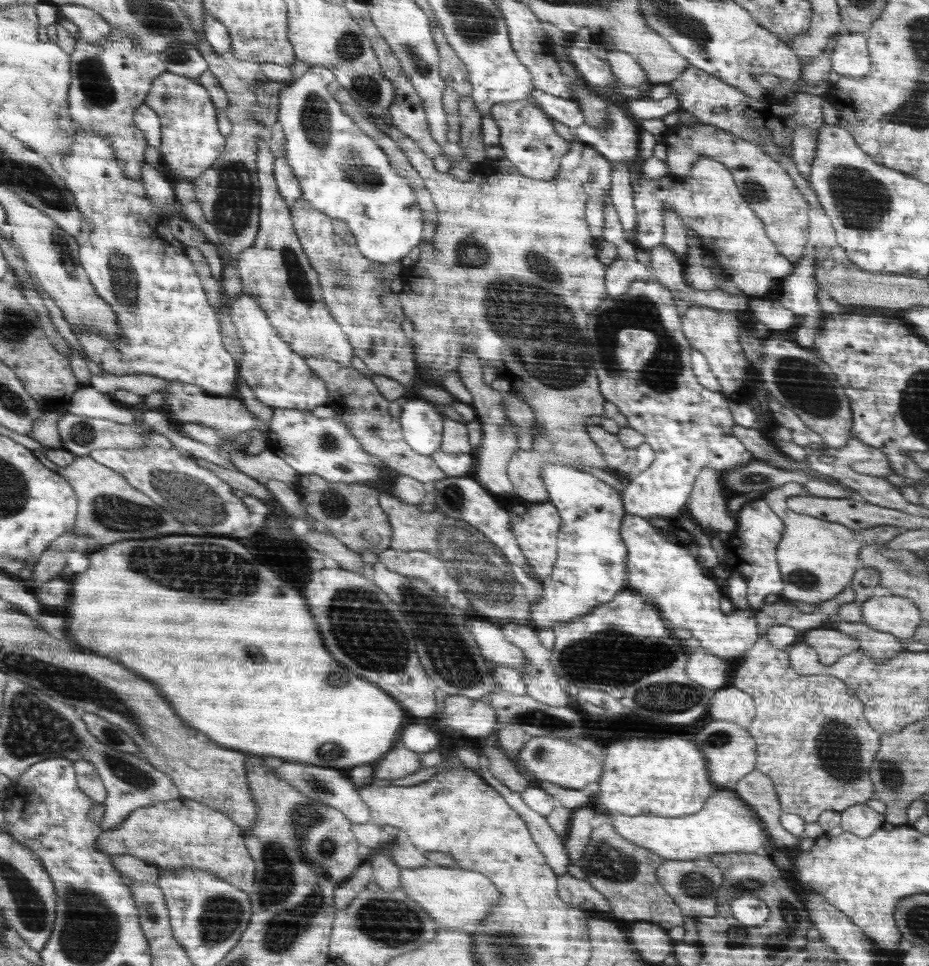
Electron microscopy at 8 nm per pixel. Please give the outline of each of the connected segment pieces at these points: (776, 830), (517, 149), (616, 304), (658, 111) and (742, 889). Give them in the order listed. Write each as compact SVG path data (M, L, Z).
M758 769L741 778L734 791L744 802L755 808L756 815L764 820L768 828L768 835L772 836L772 843L776 848L784 851L798 847L800 837L787 832L780 823L782 814L779 798L772 779L762 774Z
M529 99L500 102L491 109L494 122L500 131L500 144L508 159L522 174L539 181L558 176L562 158L569 150L570 142L556 133L554 125L542 109Z
M652 278L633 280L633 283L628 286L627 291L624 292L623 295L606 297L602 301L602 304L588 315L587 328L590 345L592 346L592 364L594 364L596 377L600 380L599 387L604 399L618 407L620 413L626 416L628 426L641 432L645 436L646 444L651 446L652 450L655 451L655 461L651 463L652 465L647 470L644 470L637 478L631 480L631 483L624 486L624 491L622 491L621 494L623 506L626 507L627 514L635 514L645 519L649 516L676 518L676 516L680 515L680 510L682 510L687 504L687 501L690 500L692 489L695 488L696 478L700 476L700 471L708 467L708 469L714 469L718 472L728 472L730 469L736 469L736 467L747 464L747 462L754 459L754 455L740 442L740 439L732 436L731 428L736 424L735 419L732 418L729 400L721 393L708 390L707 387L702 386L696 378L694 367L691 365L692 347L683 334L682 318L680 318L679 311L677 310L676 298L673 297L672 290L660 284L658 281L654 281Z
M668 94L666 97L653 95L644 99L627 101L626 112L634 120L641 122L644 119L662 119L664 115L678 109L680 109L679 98L675 94Z
M726 853L721 855L712 855L710 860L715 862L715 865L720 870L724 870L724 886L720 886L715 890L715 899L718 901L716 918L696 918L700 924L718 924L716 920L722 918L726 924L734 924L734 917L731 913L731 902L740 898L744 894L751 894L759 898L770 909L770 916L765 924L786 924L786 928L780 932L786 940L790 940L788 948L802 948L806 944L806 932L810 920L808 914L802 906L802 902L798 900L798 896L792 892L792 888L788 886L790 880L786 880L786 876L782 874L782 869L778 870L772 862L770 856L762 858L758 853Z

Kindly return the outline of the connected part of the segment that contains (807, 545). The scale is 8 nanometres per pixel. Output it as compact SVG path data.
M800 483L784 484L765 493L764 500L785 524L777 549L780 572L784 580L783 600L800 600L816 604L840 594L848 580L856 572L856 554L860 544L854 540L854 530L839 522L828 522L807 514L798 514L787 507L786 499L791 496L809 495Z

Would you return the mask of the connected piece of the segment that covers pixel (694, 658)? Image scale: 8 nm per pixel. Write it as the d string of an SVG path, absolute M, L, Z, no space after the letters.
M702 647L696 648L692 650L687 662L687 677L696 686L716 691L716 688L722 688L722 684L726 682L726 661L728 659L718 658Z

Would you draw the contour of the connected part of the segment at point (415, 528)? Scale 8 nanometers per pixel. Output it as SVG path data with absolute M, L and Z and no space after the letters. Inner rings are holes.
M384 491L380 506L387 513L393 530L391 548L400 551L423 550L432 552L448 566L448 574L468 590L472 606L488 618L512 618L510 623L530 620L531 600L525 596L522 585L516 580L507 558L500 554L495 544L477 528L448 518L434 510L420 511L416 504L406 504ZM492 598L492 604L490 604Z

